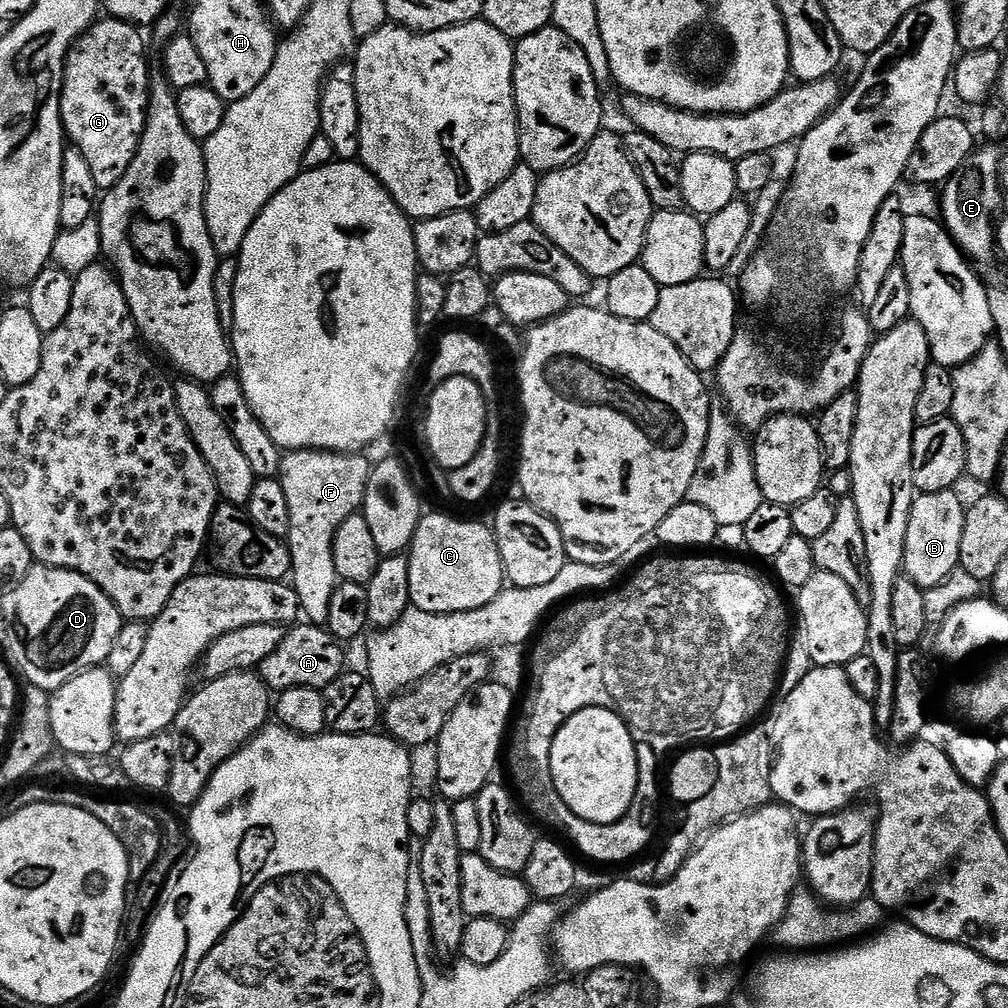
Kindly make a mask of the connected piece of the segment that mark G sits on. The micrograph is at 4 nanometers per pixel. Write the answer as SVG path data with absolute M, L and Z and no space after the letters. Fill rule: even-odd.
M115 18L97 19L92 27L72 45L68 59L64 62L64 88L60 92L60 121L64 124L64 135L70 141L71 147L77 148L86 158L86 166L90 166L90 174L94 176L97 189L115 189L123 181L130 162L138 155L140 145L144 138L144 121L148 119L148 101L150 99L150 80L148 84L148 60L144 57L144 40L140 37L141 29L137 25L128 23L127 20Z

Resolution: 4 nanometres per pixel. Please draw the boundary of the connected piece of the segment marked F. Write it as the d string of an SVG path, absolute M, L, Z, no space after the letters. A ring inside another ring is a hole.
M292 450L280 461L278 477L290 505L290 530L286 537L292 551L290 583L300 599L303 619L327 625L330 598L338 583L334 566L334 538L346 518L357 515L366 494L373 465L364 454L341 454L319 450Z

